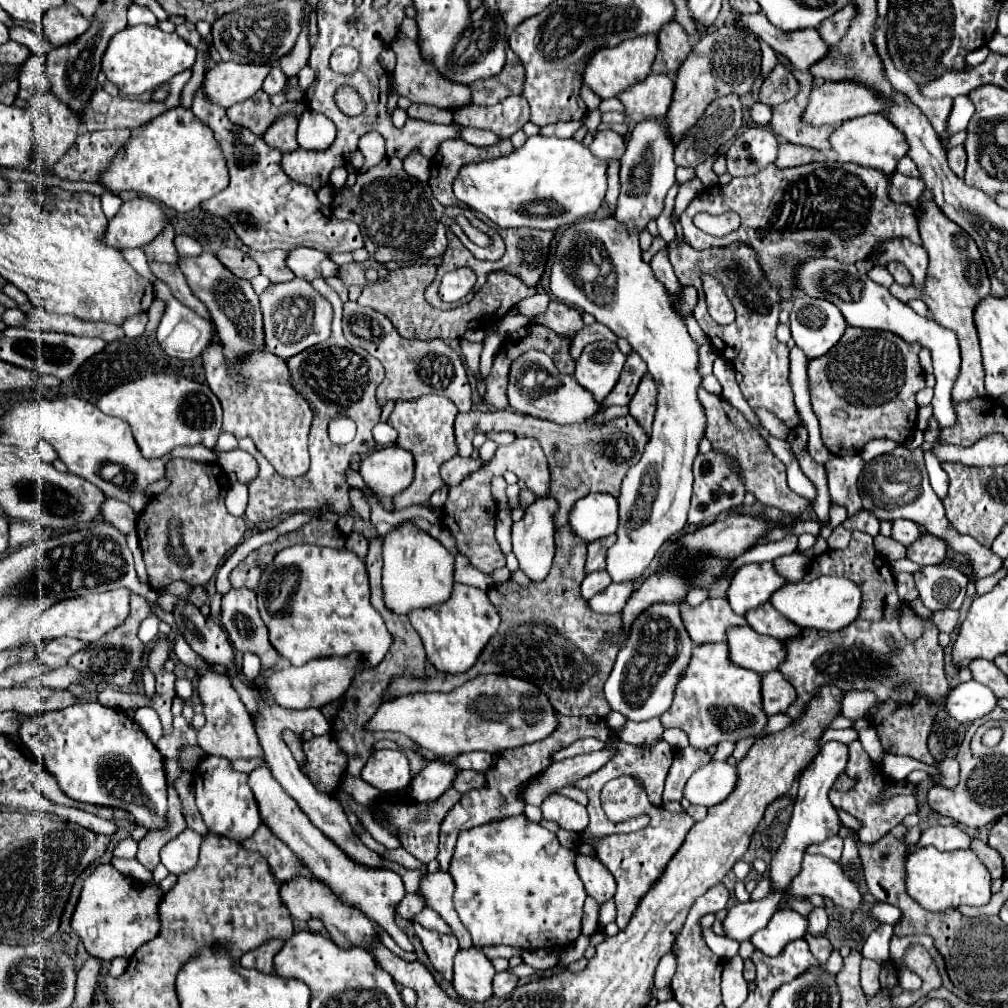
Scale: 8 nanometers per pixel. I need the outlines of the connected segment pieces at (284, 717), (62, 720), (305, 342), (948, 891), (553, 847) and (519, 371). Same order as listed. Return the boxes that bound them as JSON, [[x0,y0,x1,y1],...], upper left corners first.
[[256,701,420,893],[18,703,166,829],[260,279,332,359],[906,847,990,911],[450,813,588,951],[506,349,602,425]]

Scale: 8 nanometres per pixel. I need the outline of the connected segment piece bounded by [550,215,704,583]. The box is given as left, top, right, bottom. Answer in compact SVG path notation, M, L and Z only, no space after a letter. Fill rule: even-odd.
M606 215L606 217L602 217L602 219L578 219L578 221L572 223L570 227L566 227L564 233L560 235L560 239L556 241L554 263L552 263L552 269L550 269L550 291L552 291L554 299L558 299L558 301L562 301L562 303L568 303L568 305L572 305L572 307L578 307L578 309L582 309L582 311L586 311L586 313L590 313L590 315L594 315L596 321L600 321L600 323L604 323L606 327L610 327L618 337L624 337L624 339L632 345L632 349L646 361L648 371L650 371L650 375L654 377L654 381L656 381L656 385L658 385L658 409L656 409L656 417L654 417L654 425L652 425L652 437L650 437L650 441L648 441L648 445L646 445L646 449L644 449L642 459L640 459L636 465L632 465L630 471L628 471L628 477L624 477L622 491L620 491L620 495L618 495L618 505L620 505L618 541L608 549L608 557L606 557L606 563L608 563L606 571L608 571L608 575L612 577L614 583L636 581L636 579L648 569L648 565L650 565L652 559L656 557L658 549L660 549L668 539L672 539L672 537L686 525L686 515L688 515L690 495L692 495L692 461L694 461L696 455L698 455L698 441L702 439L702 433L704 433L704 409L700 407L700 401L698 401L698 397L696 397L696 391L698 391L700 381L702 381L702 377L696 373L696 365L698 365L698 353L696 353L696 351L698 351L698 345L696 345L696 343L692 341L692 337L688 335L684 319L678 317L676 311L672 309L672 303L670 303L670 299L668 299L668 293L666 293L664 285L656 279L652 267L642 259L642 249L640 249L640 241L638 241L642 231L644 231L644 229L628 231L628 227L626 227L624 223L620 223L614 215ZM610 277L612 277L612 281L614 281L612 285L608 285L608 279L610 279Z

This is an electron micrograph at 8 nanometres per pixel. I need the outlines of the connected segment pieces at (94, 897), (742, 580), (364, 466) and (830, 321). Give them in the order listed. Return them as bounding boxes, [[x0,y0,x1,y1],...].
[[70,863,160,961],[726,563,786,615],[360,445,414,497],[790,297,846,359]]

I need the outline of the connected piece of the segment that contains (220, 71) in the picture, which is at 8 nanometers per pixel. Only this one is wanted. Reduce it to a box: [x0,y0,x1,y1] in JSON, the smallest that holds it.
[202,63,270,109]

